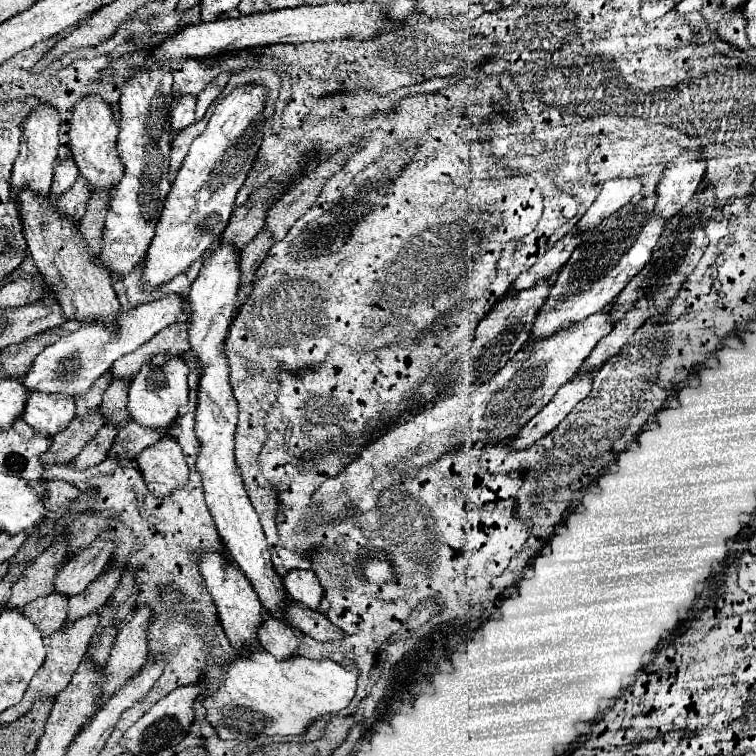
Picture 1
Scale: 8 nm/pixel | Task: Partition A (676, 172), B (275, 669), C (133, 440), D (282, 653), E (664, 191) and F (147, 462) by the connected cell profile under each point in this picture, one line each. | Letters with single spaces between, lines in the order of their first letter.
A E
B
C
D
F

